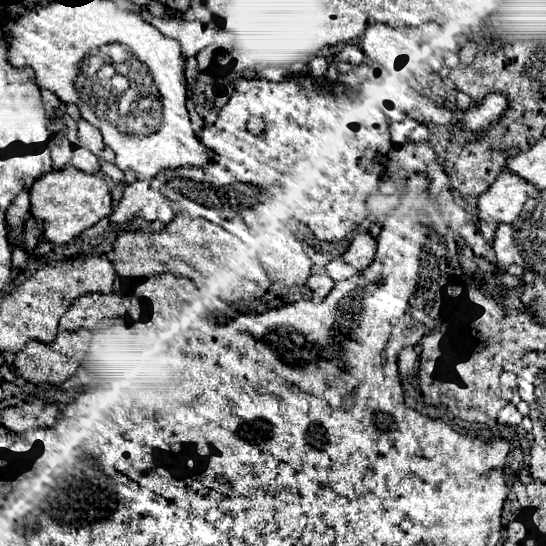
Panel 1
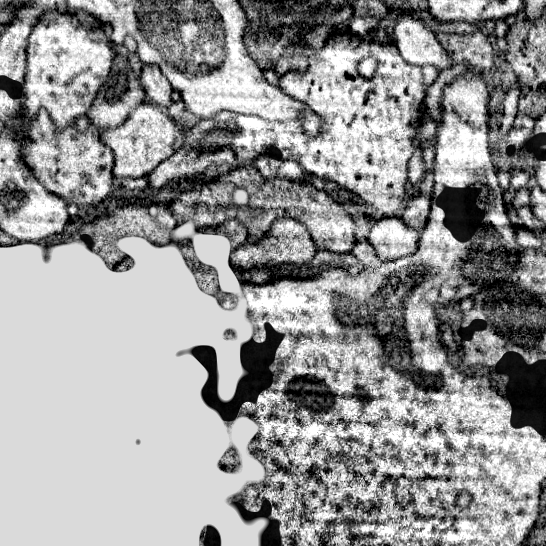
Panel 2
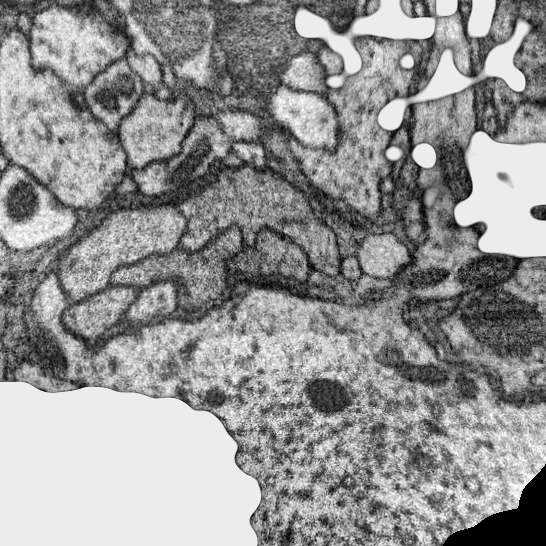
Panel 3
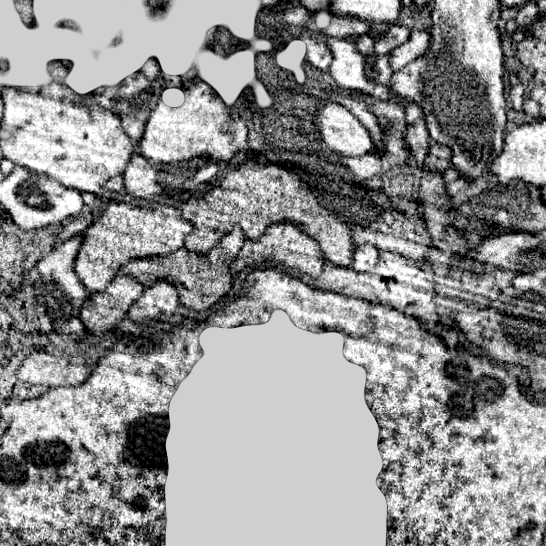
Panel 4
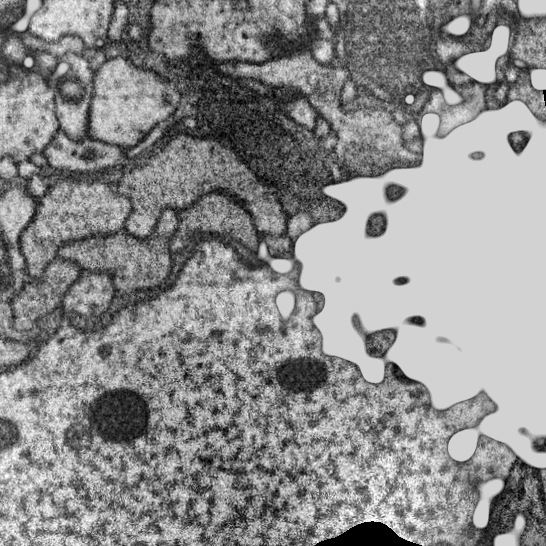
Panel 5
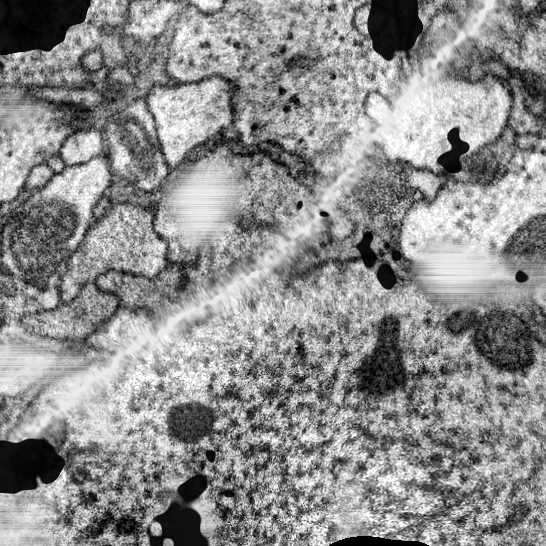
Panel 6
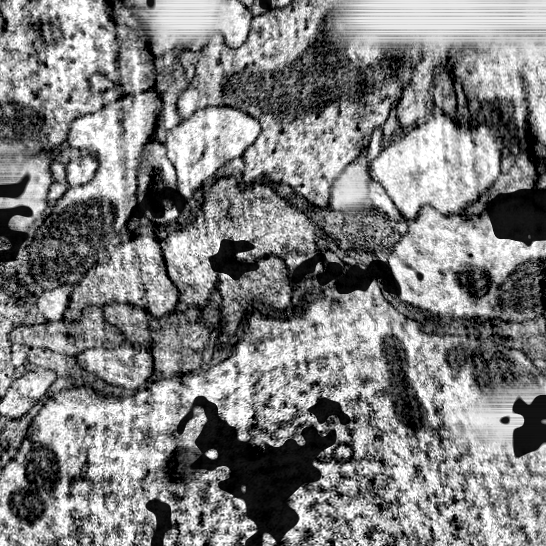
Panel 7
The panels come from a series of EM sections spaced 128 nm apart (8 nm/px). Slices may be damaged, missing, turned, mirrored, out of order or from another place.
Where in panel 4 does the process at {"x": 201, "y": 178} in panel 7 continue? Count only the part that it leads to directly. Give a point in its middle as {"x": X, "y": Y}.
{"x": 196, "y": 122}

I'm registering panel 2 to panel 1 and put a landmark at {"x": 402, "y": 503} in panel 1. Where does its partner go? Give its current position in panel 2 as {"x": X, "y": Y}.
{"x": 439, "y": 467}

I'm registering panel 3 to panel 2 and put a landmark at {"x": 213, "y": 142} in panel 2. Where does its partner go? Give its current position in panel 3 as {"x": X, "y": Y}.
{"x": 210, "y": 135}

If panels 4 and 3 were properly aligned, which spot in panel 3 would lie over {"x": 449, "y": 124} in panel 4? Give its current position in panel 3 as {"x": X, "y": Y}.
{"x": 425, "y": 126}

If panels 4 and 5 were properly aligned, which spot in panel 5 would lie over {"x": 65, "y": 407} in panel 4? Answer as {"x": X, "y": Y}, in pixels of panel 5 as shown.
{"x": 13, "y": 386}

